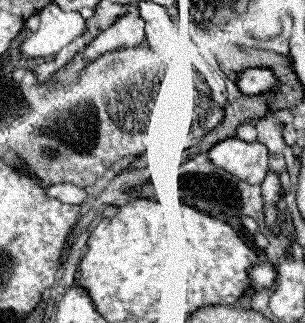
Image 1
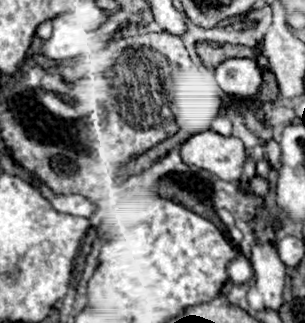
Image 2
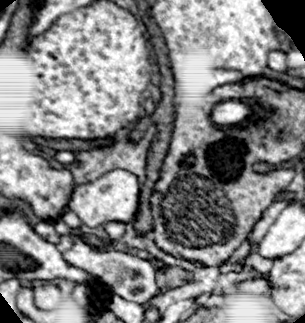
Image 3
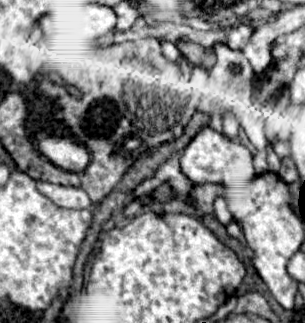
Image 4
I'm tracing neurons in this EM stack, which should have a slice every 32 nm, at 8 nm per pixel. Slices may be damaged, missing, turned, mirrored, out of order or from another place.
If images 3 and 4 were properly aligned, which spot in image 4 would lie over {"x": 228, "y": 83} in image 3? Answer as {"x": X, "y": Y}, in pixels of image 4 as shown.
{"x": 52, "y": 181}

